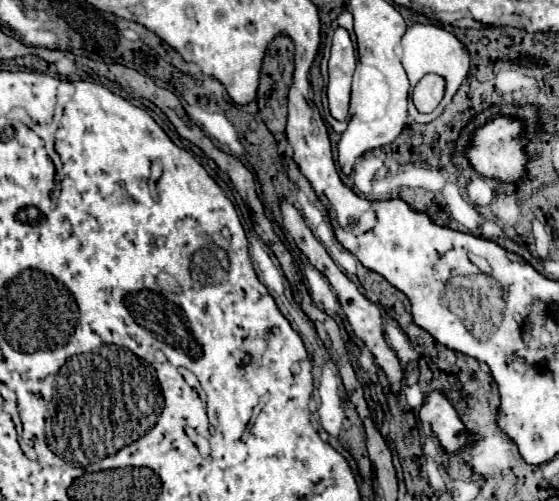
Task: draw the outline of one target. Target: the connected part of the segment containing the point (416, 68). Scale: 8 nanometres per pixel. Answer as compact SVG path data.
M416 23L416 25L408 27L408 31L402 37L402 65L404 65L412 85L416 85L420 81L420 77L424 77L426 73L438 73L446 79L446 95L436 109L436 111L442 111L450 103L454 93L458 91L464 77L468 75L470 59L464 51L464 45L458 41L458 37L454 33L448 33L446 29L442 29L438 25L432 25L432 23L430 25Z

